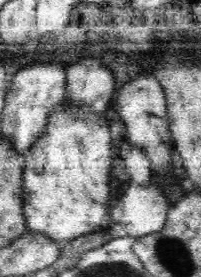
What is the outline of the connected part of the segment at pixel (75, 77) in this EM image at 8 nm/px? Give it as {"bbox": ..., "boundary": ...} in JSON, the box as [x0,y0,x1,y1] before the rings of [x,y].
{"bbox":[66,59,118,114],"boundary":[[[80,59],[66,70],[66,94],[72,102],[84,104],[98,114],[104,113],[118,92],[112,70],[100,59]]]}

